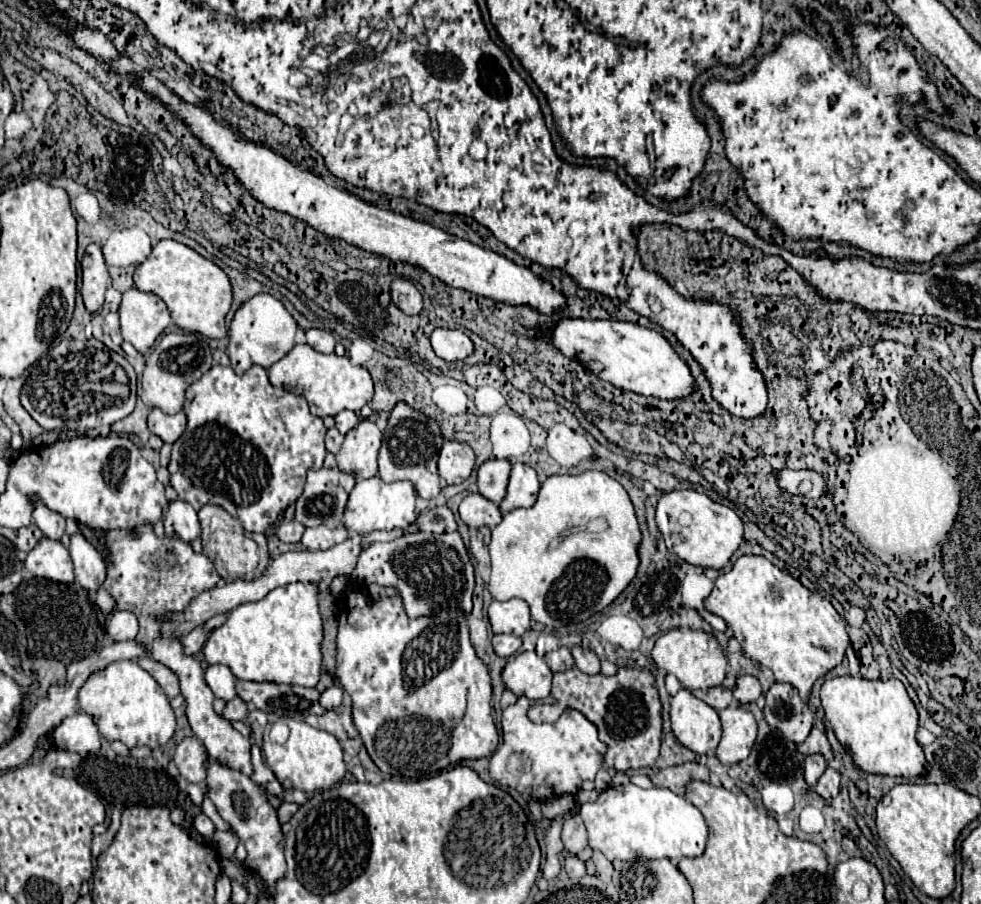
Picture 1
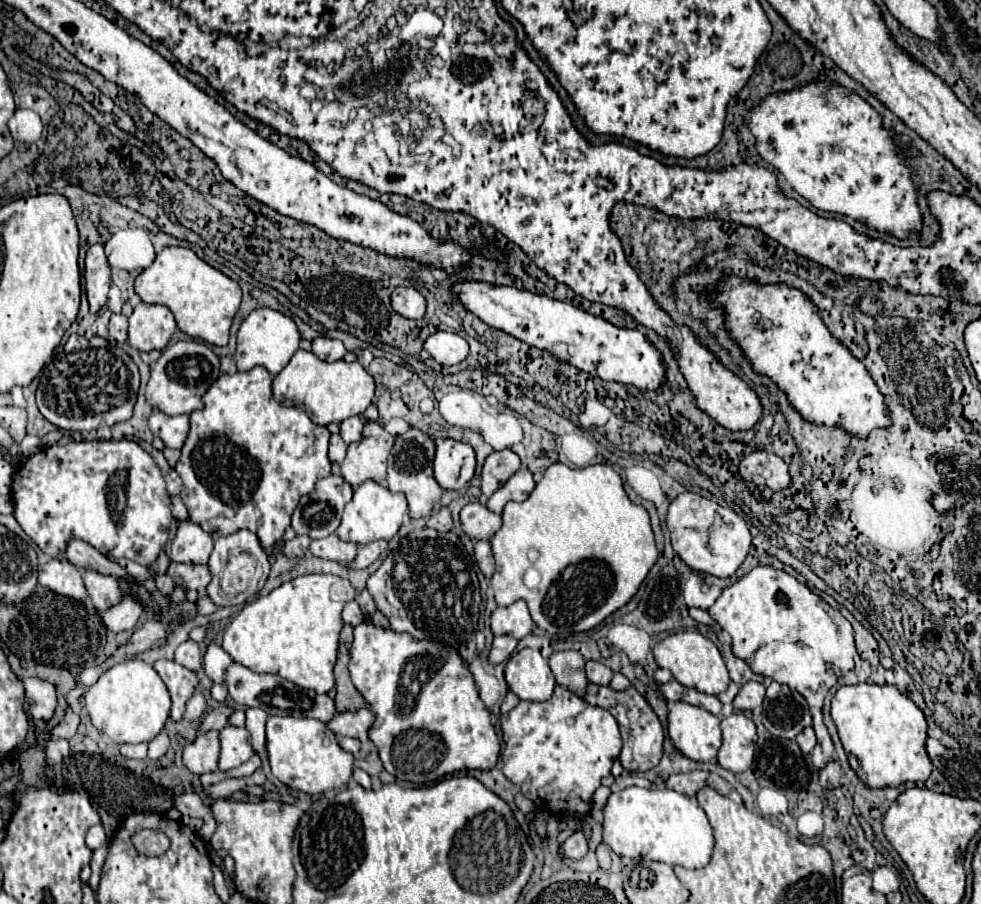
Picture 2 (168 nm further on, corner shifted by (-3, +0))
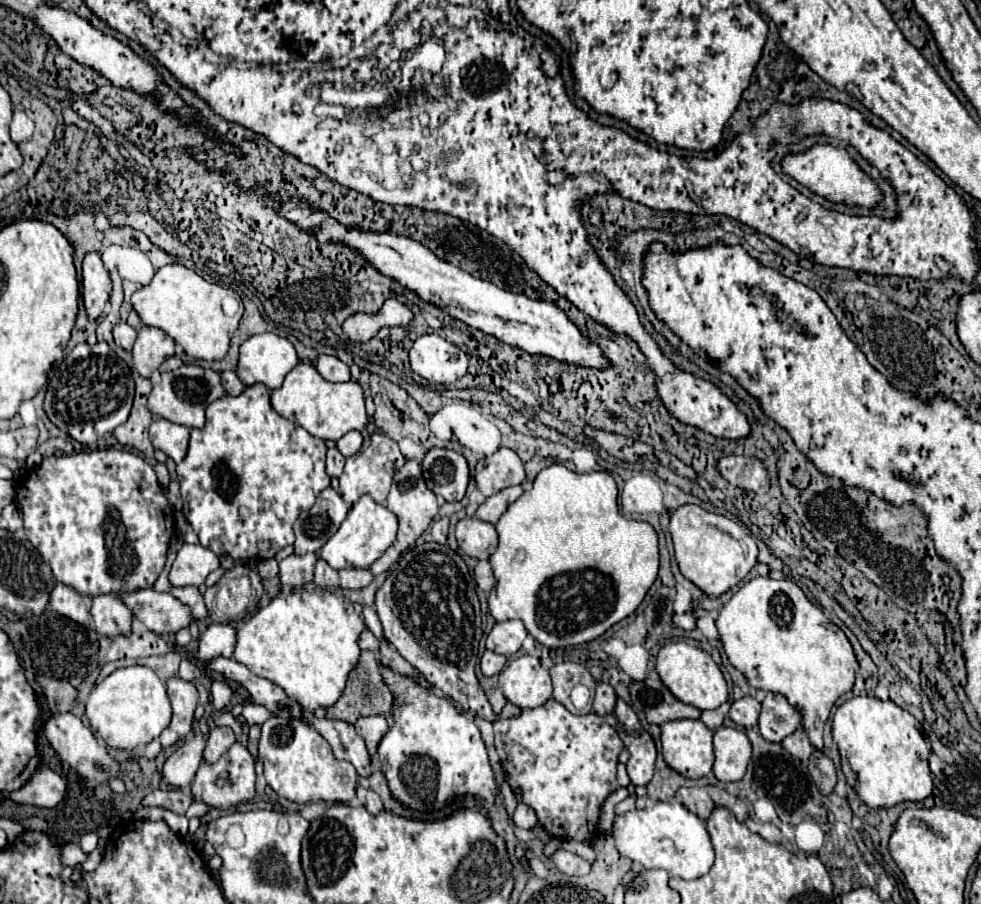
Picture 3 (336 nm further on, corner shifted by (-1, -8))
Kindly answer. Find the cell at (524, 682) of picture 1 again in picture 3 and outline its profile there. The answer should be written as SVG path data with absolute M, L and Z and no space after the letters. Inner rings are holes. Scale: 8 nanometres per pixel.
M520 656L500 672L500 688L508 702L520 708L538 708L552 698L552 682L536 656Z

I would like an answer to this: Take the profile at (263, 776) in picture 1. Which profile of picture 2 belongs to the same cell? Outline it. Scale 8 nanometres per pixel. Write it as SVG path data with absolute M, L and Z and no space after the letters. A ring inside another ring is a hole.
M246 708L246 730L252 734L252 746L258 754L264 750L264 724L266 712L260 708Z

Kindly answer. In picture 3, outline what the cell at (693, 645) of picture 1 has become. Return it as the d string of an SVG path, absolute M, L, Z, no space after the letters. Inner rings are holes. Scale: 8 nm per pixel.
M670 642L664 644L658 652L656 660L656 672L660 674L662 682L670 688L678 700L696 706L700 710L712 710L718 708L728 700L728 686L726 680L718 668L718 664L712 660L712 656L700 648L694 648L686 642Z

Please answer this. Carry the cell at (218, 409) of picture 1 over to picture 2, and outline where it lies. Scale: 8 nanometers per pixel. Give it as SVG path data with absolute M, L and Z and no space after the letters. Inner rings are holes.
M262 366L232 376L222 374L202 396L202 402L204 410L190 414L190 434L176 464L176 472L184 484L180 498L184 500L190 518L204 532L220 532L228 536L246 528L258 536L262 548L270 548L290 526L290 516L300 496L312 492L316 482L330 474L330 432L326 426L314 424L304 410L280 406L272 398L272 376Z

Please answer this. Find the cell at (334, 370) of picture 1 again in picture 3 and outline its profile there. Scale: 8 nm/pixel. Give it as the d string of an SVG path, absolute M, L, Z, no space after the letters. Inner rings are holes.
M304 362L294 366L284 378L284 384L272 392L272 408L280 416L300 424L312 436L322 440L340 440L346 432L362 430L368 424L368 416L364 410L364 394L358 382L328 382L318 374L318 370L312 364Z

